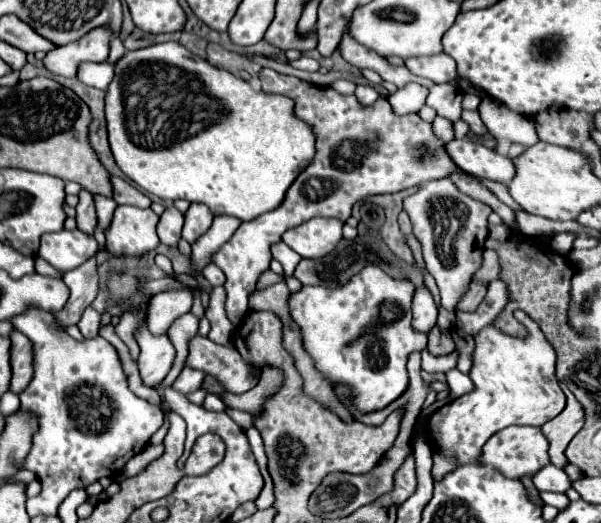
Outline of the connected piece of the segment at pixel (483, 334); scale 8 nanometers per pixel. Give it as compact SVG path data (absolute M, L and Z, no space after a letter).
M522 313L522 317L516 315L516 319L528 327L530 337L528 339L516 339L516 337L500 333L492 325L484 327L474 337L476 349L472 353L470 379L474 381L476 389L472 393L468 393L466 397L458 397L454 401L446 403L438 411L434 411L434 415L430 417L428 429L430 429L430 437L432 437L432 447L434 447L434 453L432 453L432 477L434 477L434 481L440 481L452 469L458 469L462 465L480 463L478 457L482 453L482 447L496 431L510 427L510 425L536 425L536 427L540 427L540 425L544 425L544 421L550 421L552 417L556 417L566 407L566 395L560 389L560 383L556 379L556 353L554 353L552 345L546 341L546 337L540 331L538 324L528 315Z

